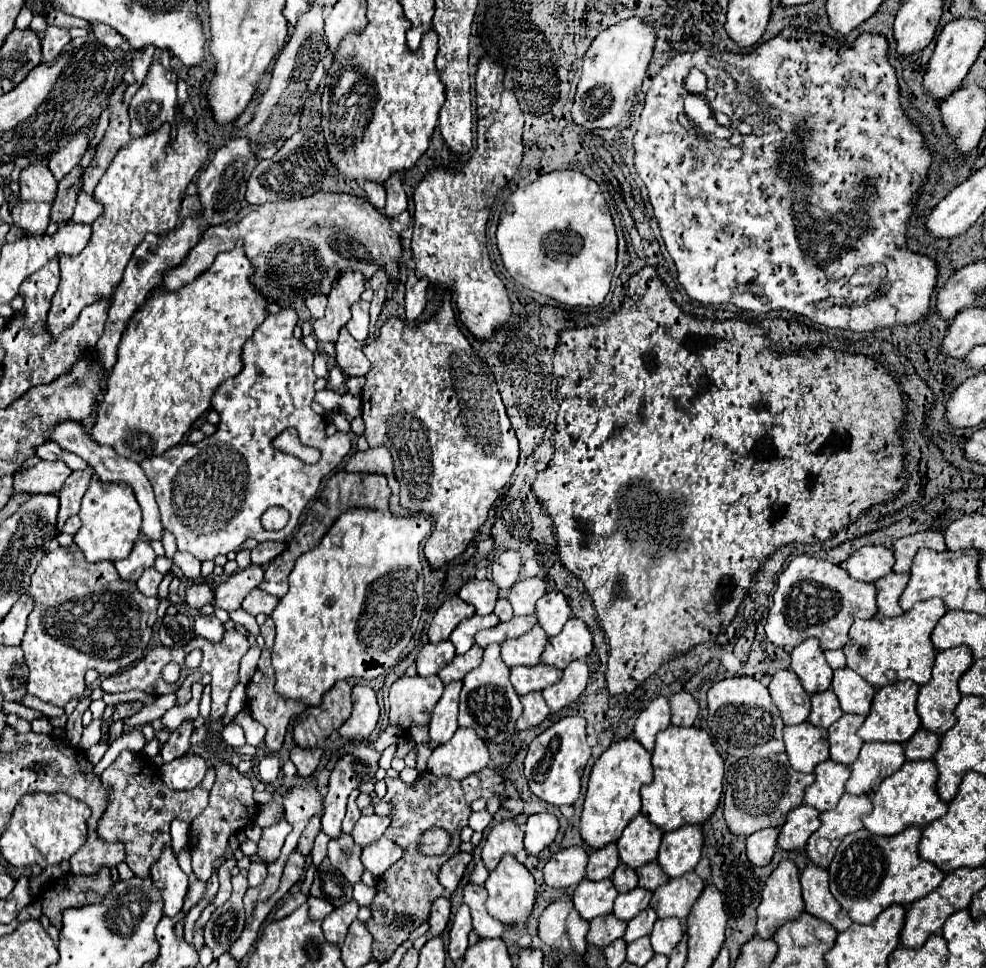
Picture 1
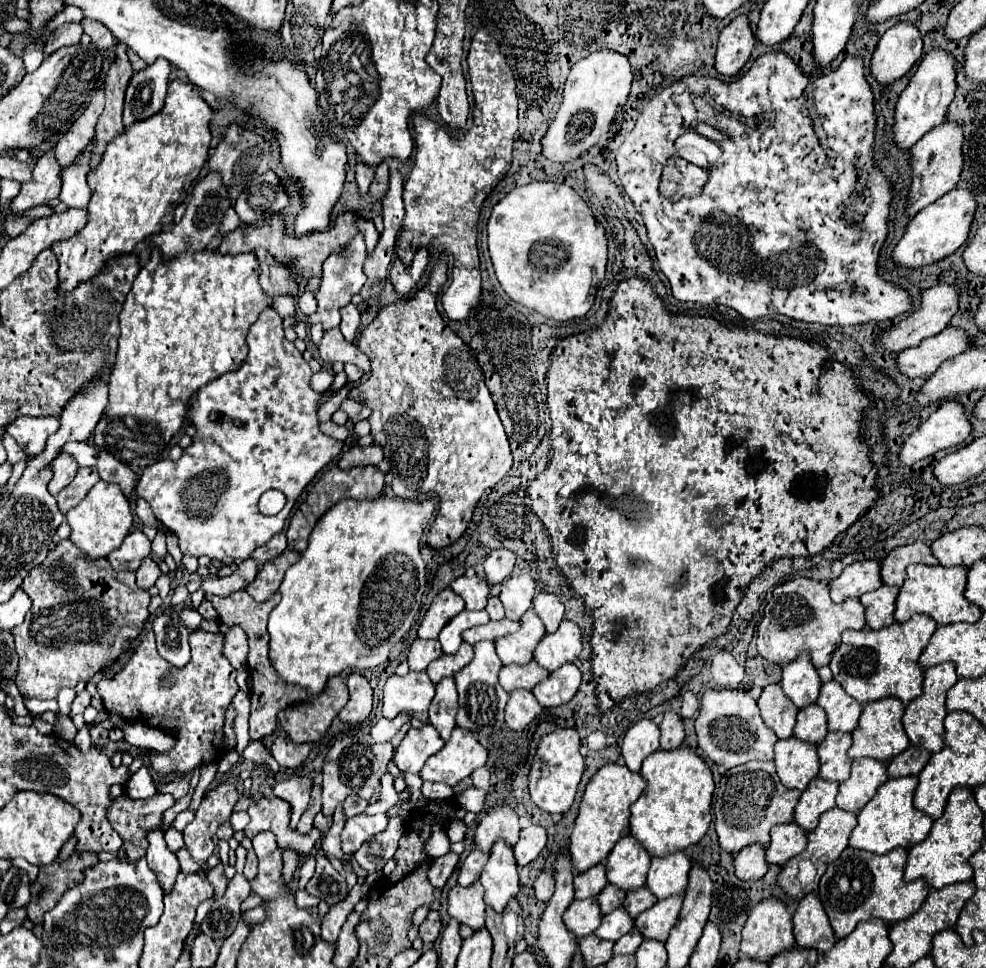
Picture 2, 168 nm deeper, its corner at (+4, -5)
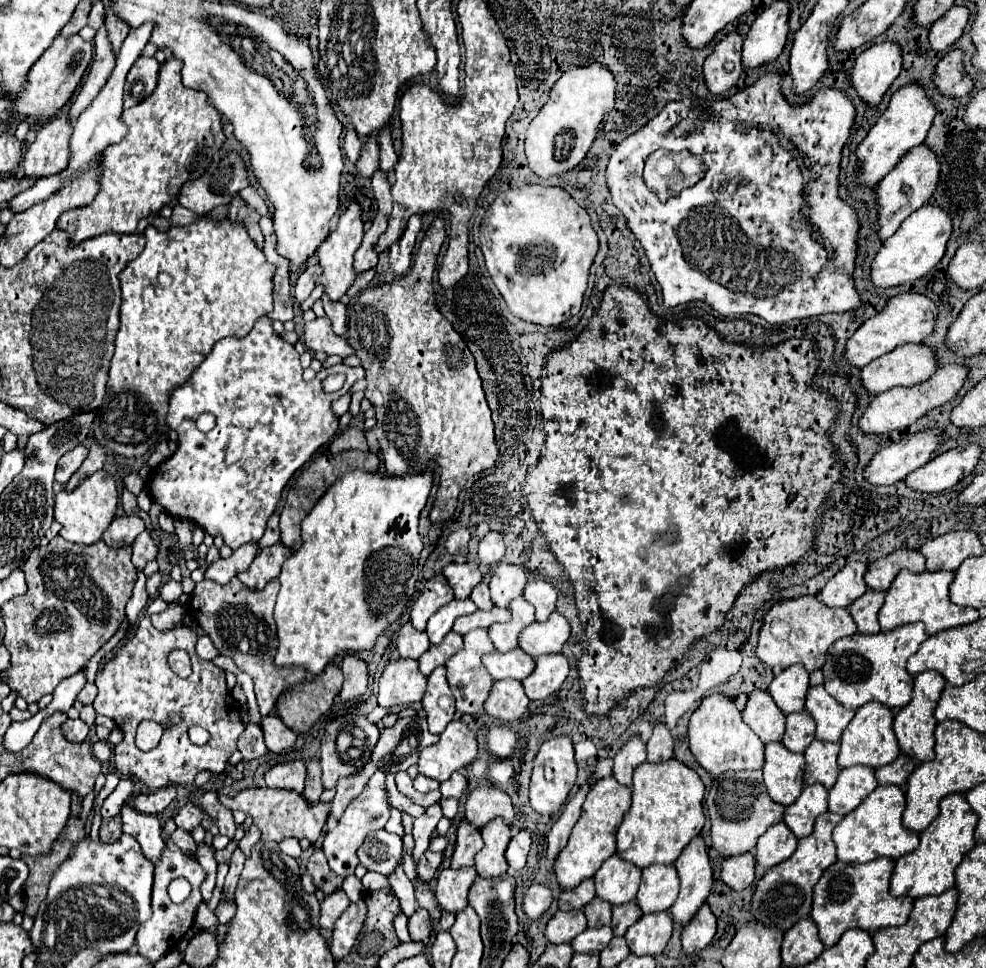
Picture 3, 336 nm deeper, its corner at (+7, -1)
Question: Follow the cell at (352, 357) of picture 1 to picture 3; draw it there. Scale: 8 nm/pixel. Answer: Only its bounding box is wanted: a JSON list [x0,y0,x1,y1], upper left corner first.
[305,318,353,358]

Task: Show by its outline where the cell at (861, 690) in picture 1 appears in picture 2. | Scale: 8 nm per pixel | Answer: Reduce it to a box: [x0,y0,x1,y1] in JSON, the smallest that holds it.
[816,680,862,734]

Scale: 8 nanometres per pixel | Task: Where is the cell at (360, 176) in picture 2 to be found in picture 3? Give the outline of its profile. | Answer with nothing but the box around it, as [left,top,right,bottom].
[343,126,361,164]

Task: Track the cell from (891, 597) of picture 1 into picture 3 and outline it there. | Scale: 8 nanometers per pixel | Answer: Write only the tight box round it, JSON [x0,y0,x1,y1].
[849,590,885,634]

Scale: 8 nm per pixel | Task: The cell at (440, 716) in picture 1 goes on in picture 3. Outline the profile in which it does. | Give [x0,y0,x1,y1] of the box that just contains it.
[421,666,455,734]

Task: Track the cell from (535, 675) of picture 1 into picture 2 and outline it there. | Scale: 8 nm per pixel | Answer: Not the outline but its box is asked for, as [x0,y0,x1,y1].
[500,660,548,692]

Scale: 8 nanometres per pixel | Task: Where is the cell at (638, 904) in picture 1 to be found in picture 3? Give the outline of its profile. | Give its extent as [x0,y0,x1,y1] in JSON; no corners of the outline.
[571,926,613,952]

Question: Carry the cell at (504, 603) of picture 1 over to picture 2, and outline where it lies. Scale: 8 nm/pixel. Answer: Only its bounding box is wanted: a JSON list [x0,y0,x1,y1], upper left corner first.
[486,596,504,620]

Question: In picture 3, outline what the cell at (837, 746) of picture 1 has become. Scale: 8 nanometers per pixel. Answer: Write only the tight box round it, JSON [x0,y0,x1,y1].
[805,740,841,788]

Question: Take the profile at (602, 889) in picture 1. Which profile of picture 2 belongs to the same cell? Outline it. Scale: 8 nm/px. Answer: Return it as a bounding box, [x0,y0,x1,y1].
[564,898,600,938]

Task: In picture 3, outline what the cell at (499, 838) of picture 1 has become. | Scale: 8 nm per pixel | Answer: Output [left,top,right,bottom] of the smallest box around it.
[465,788,515,830]

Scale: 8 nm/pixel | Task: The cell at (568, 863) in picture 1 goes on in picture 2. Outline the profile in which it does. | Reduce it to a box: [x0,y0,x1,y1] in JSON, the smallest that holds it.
[534,872,554,902]

